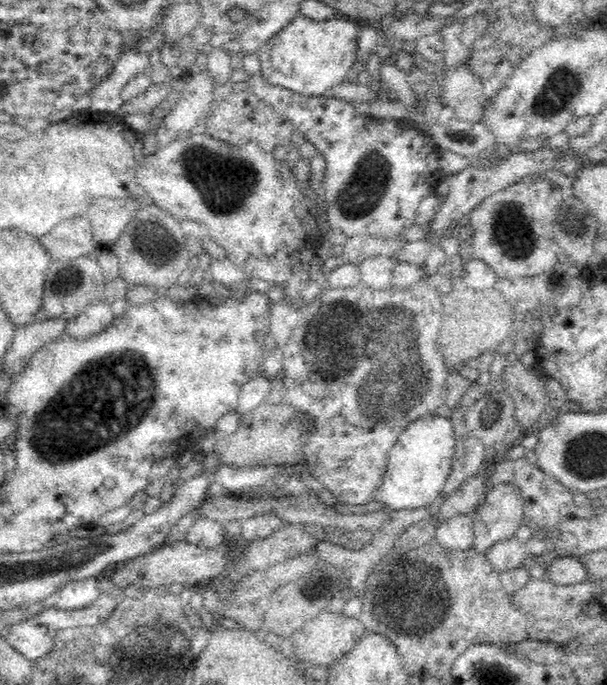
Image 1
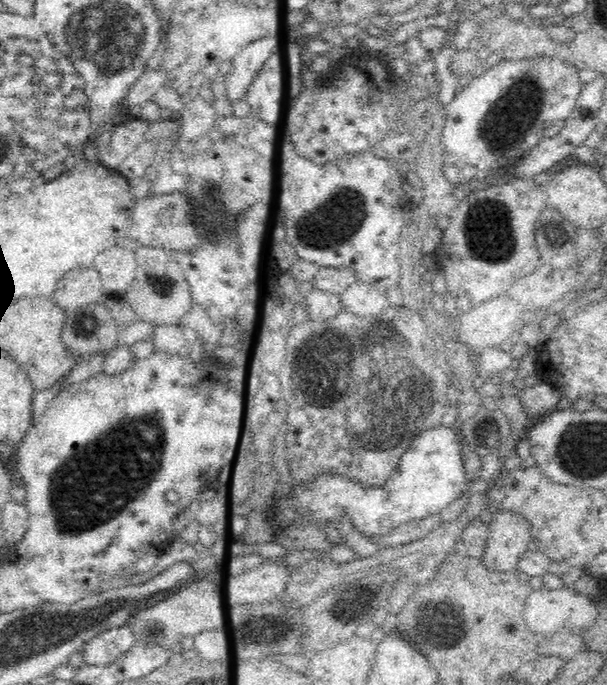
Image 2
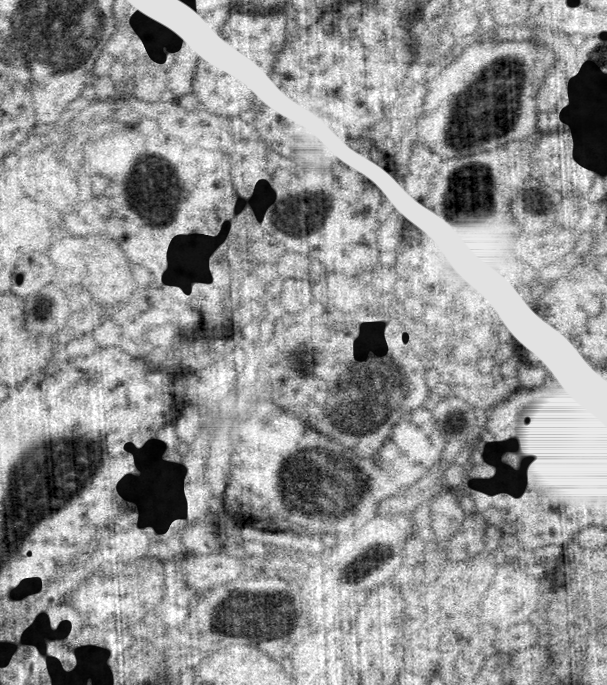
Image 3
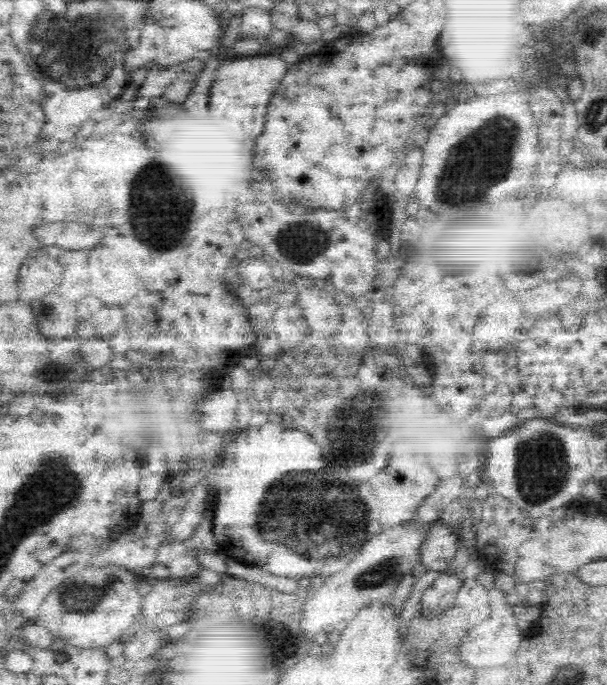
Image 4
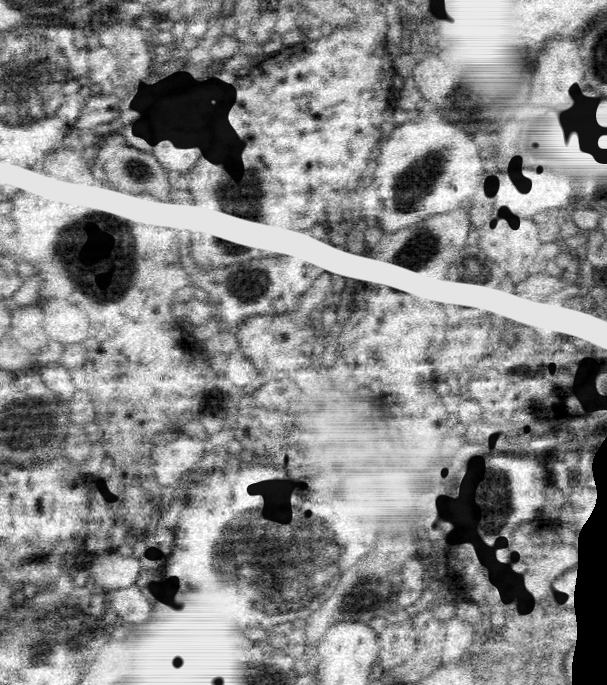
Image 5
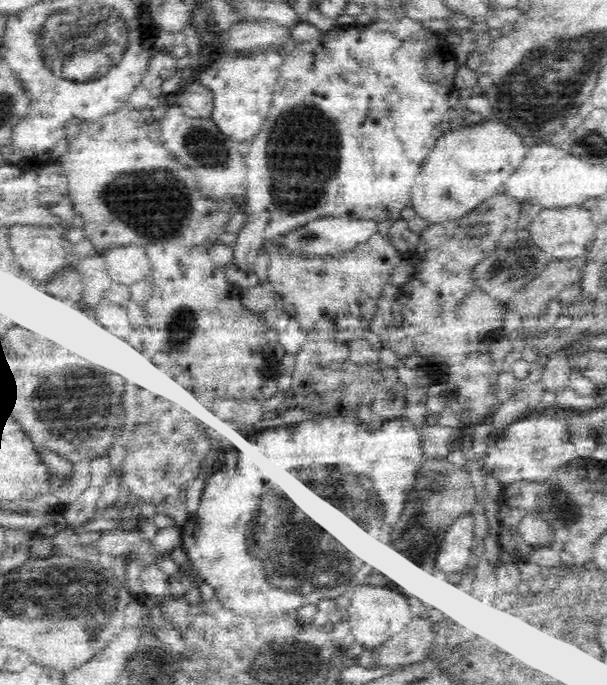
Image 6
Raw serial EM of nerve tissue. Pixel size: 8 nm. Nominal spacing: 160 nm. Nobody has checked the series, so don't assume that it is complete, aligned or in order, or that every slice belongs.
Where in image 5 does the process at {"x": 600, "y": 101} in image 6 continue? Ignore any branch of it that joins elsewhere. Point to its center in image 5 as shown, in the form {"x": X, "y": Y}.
{"x": 559, "y": 74}

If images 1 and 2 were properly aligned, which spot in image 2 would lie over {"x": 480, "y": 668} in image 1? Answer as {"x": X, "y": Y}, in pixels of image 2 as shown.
{"x": 516, "y": 676}

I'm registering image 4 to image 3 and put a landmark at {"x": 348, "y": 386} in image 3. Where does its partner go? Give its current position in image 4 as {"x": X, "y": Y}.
{"x": 348, "y": 414}

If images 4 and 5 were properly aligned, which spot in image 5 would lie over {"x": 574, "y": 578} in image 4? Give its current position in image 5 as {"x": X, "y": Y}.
{"x": 540, "y": 601}

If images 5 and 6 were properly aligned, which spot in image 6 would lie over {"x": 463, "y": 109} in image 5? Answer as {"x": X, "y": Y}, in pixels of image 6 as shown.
{"x": 522, "y": 94}

